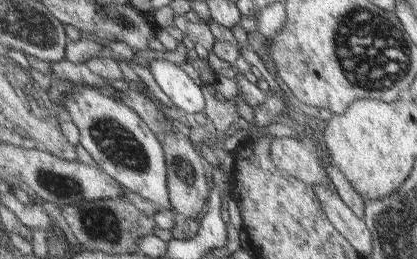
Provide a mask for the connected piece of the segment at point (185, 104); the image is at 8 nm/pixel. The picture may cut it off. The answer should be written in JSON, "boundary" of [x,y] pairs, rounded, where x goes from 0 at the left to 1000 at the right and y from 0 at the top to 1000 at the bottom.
{"boundary":[[[365,232],[360,266],[417,405],[460,440],[484,436],[494,421],[484,336],[441,282],[434,251],[396,232]]]}

